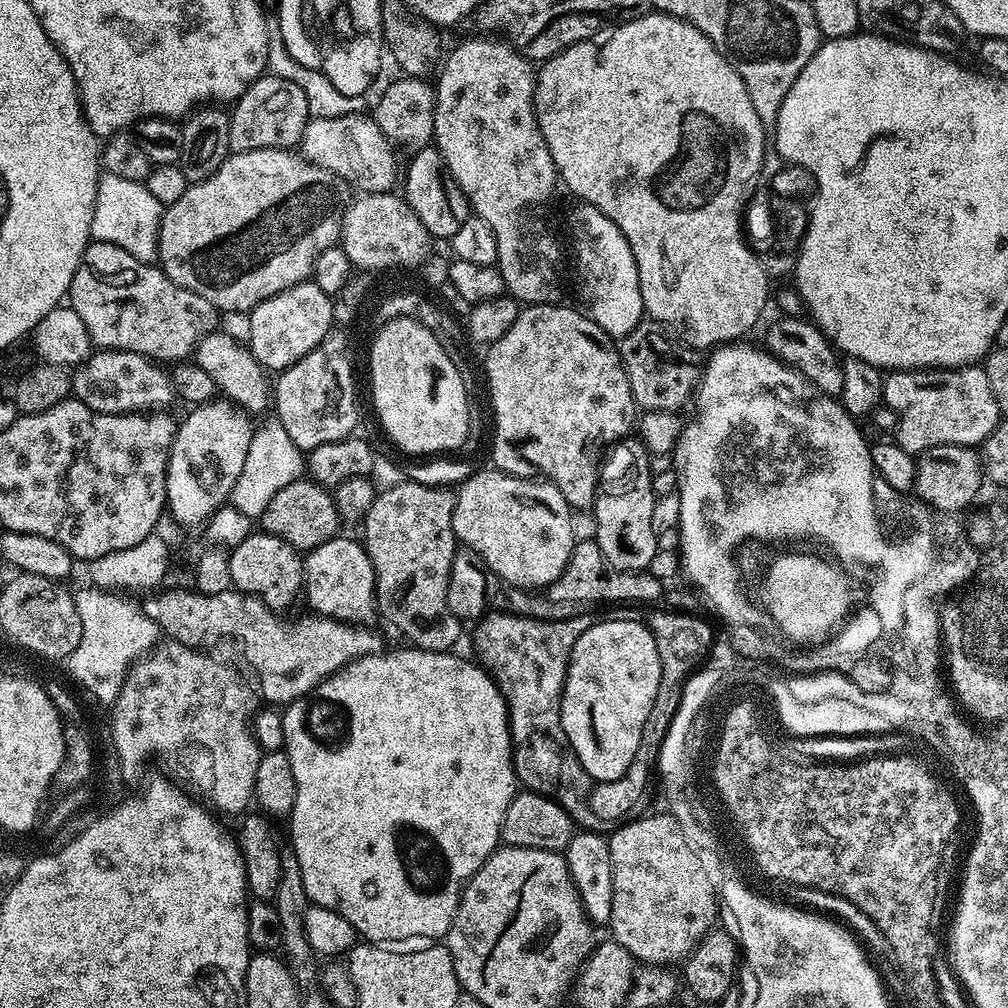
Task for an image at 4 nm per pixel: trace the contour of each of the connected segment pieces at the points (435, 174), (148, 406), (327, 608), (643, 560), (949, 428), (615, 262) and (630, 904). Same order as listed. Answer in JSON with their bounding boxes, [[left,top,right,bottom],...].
[[402,146,470,241],[71,350,174,414],[302,534,378,626],[594,438,658,572],[884,366,1002,454],[568,202,645,338],[607,814,718,966]]

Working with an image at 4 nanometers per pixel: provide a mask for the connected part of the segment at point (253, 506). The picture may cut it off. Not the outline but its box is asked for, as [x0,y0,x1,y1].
[230,418,306,518]

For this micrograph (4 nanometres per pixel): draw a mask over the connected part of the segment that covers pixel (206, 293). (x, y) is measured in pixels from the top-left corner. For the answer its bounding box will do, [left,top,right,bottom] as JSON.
[159,148,346,314]

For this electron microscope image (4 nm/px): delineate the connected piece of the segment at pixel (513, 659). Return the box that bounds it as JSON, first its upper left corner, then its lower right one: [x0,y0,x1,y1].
[471,611,602,830]

